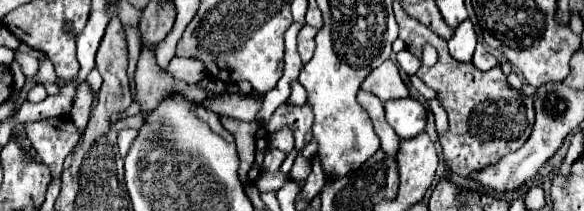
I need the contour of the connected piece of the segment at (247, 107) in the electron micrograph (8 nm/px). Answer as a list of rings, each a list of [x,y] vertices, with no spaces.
[[[222,95],[220,99],[208,99],[204,101],[204,105],[208,105],[212,111],[234,117],[234,119],[242,119],[242,121],[254,121],[258,109],[260,109],[260,101],[254,101],[250,97],[238,97],[238,95]]]

